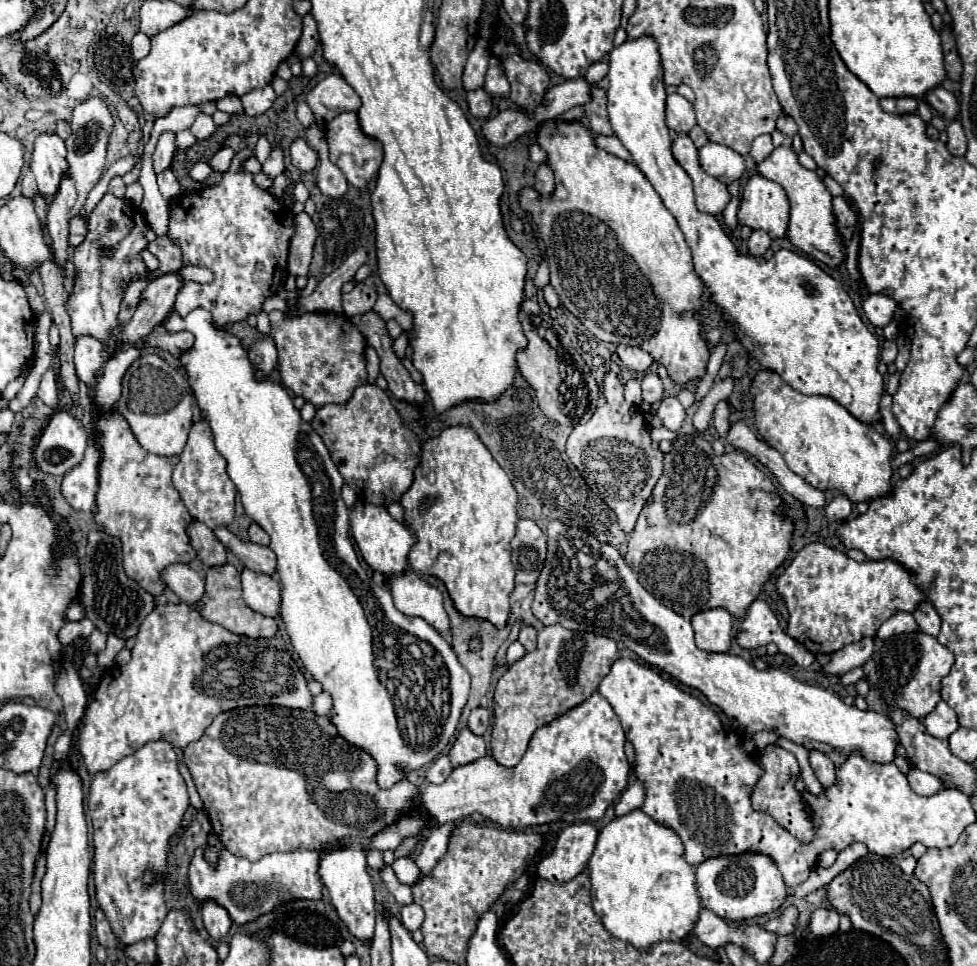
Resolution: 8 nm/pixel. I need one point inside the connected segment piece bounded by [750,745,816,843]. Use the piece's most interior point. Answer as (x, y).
(775, 794)

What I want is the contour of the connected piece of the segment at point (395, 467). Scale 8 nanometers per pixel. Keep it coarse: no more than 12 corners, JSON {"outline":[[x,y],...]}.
{"outline":[[360,385],[312,419],[344,483],[388,507],[420,441],[386,391]]}

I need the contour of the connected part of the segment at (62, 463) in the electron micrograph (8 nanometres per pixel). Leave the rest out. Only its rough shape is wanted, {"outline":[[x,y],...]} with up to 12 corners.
{"outline":[[56,411],[34,449],[46,475],[82,463],[86,431]]}

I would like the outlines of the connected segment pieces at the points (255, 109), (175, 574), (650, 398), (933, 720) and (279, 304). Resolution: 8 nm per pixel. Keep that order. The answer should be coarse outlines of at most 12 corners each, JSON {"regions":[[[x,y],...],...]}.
{"regions":[[[270,85],[242,97],[246,115],[262,115],[276,93]],[[170,563],[162,583],[184,603],[198,603],[204,581],[186,563]],[[644,375],[642,397],[650,405],[662,399],[662,381]],[[940,701],[924,717],[932,737],[948,739],[958,725],[954,709]],[[277,294],[266,299],[262,310],[269,313],[272,310],[286,312],[285,300]]]}

